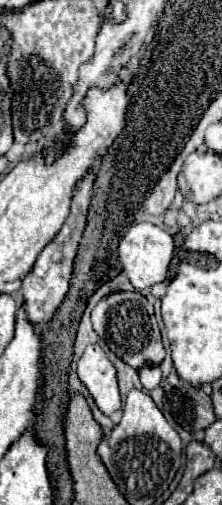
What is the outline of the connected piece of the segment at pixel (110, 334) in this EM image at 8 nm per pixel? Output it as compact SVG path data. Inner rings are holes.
M137 290L133 292L113 292L93 308L91 322L99 338L103 338L111 352L133 368L143 368L151 364L161 364L165 358L165 348L161 344L161 334L153 314L153 304Z

